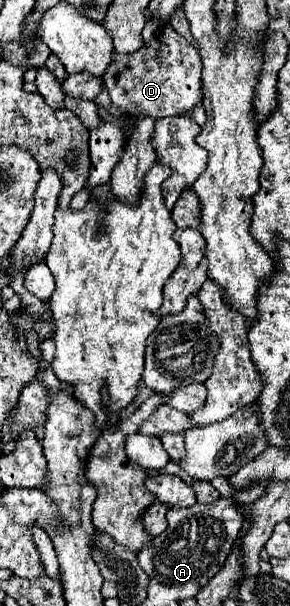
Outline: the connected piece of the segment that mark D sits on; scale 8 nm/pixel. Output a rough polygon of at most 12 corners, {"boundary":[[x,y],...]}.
{"boundary":[[170,24],[112,54],[104,84],[130,116],[202,98],[202,62]]}

